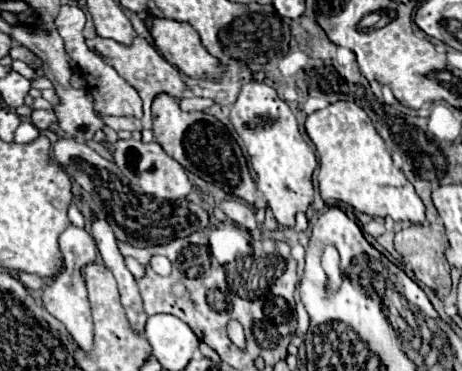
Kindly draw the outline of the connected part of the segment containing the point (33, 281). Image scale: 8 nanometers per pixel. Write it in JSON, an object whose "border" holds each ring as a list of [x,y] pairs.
{"border":[[[18,272],[18,278],[20,278],[20,282],[22,282],[28,290],[40,290],[40,288],[44,288],[44,280],[42,280],[40,276],[36,276],[36,274]]]}

